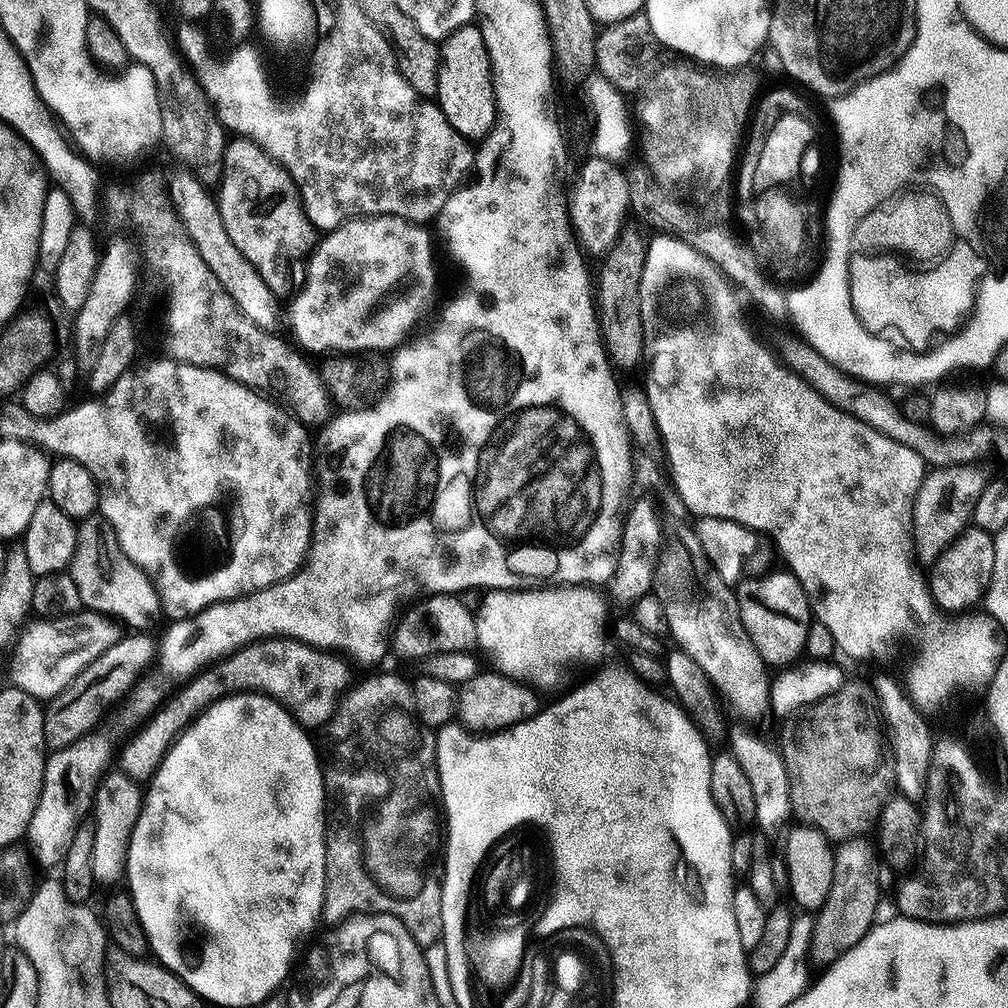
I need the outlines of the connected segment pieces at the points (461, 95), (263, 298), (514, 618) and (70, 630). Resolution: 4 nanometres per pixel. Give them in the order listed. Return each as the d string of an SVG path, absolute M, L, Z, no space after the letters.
M475 23L464 25L444 39L439 45L439 49L440 73L438 74L438 90L435 99L457 134L469 142L483 141L496 122L496 95L492 92L492 63L488 61L486 42L482 38L479 27Z
M183 175L170 184L170 200L178 209L180 223L196 243L196 248L218 278L218 282L222 282L226 294L234 298L242 314L246 314L246 318L250 318L250 322L254 322L260 328L275 329L280 308L276 305L275 294L272 293L273 285L259 276L256 267L230 242L220 221L220 211L216 209L213 197L204 193L205 185L195 175Z
M587 585L546 586L540 589L491 589L475 611L475 636L480 650L492 654L497 671L539 691L554 687L558 674L554 661L596 662L606 650L608 604L597 587Z
M87 610L75 616L33 619L11 649L12 661L8 664L11 683L41 702L51 701L75 676L82 674L94 658L106 654L110 646L117 644L121 635L121 629L111 619Z

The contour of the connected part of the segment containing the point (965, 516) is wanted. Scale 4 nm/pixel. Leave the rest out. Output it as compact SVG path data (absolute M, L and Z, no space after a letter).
M971 462L933 467L920 483L912 511L912 524L915 534L914 550L921 565L931 565L969 527L974 502L978 502L978 496L982 494L986 483L986 475L976 466Z

